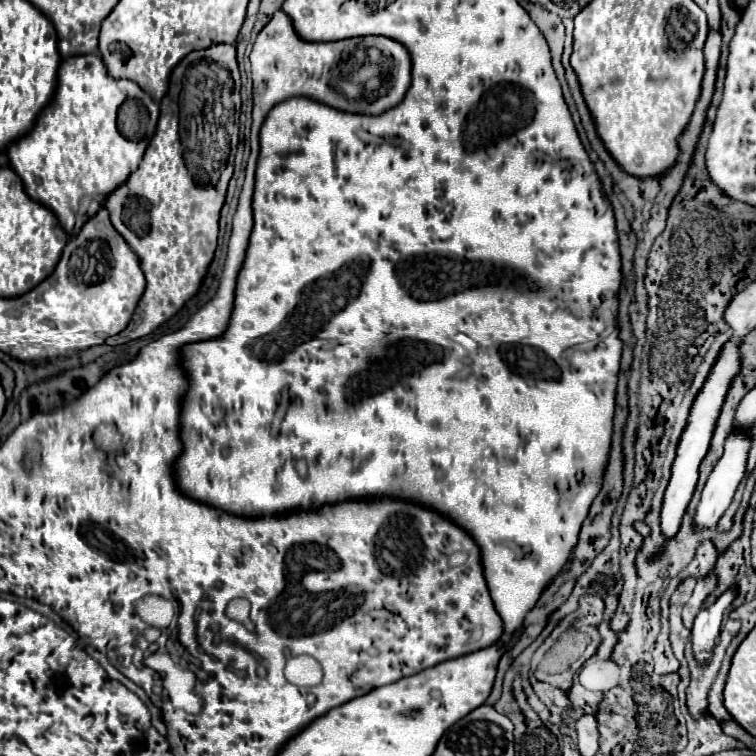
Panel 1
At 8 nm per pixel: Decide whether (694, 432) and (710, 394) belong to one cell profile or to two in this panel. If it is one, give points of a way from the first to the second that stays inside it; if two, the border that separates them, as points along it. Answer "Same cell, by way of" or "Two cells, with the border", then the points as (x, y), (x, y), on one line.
Same cell, by way of (705, 413)

